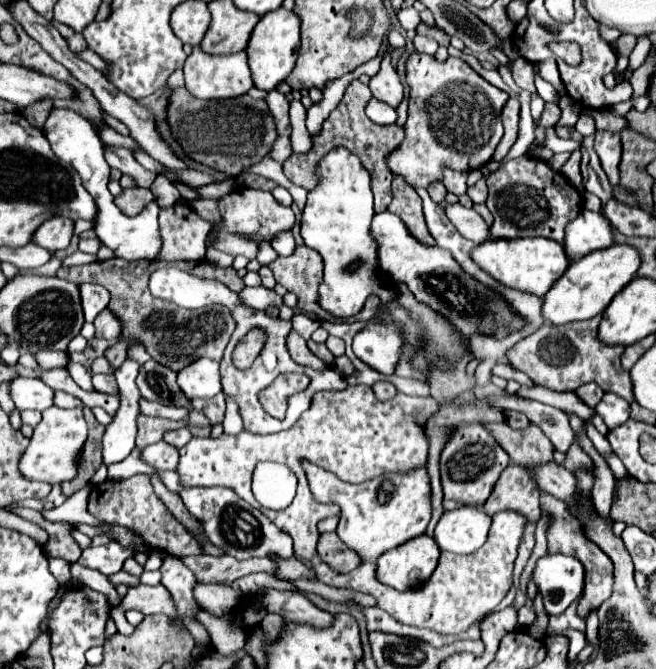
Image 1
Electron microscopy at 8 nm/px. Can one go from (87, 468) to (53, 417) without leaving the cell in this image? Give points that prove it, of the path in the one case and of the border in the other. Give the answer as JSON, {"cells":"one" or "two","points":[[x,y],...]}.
{"cells":"two","points":[[61,485],[64,482],[72,481],[79,472],[83,447],[88,437],[88,425],[84,418],[83,408]]}

